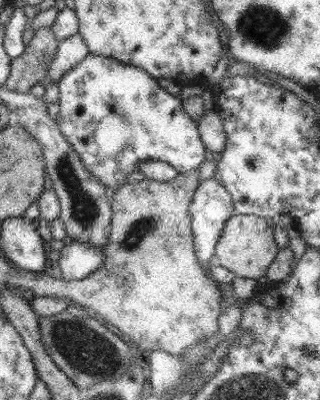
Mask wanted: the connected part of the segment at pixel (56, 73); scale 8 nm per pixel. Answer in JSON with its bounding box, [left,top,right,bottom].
[46,34,89,86]

